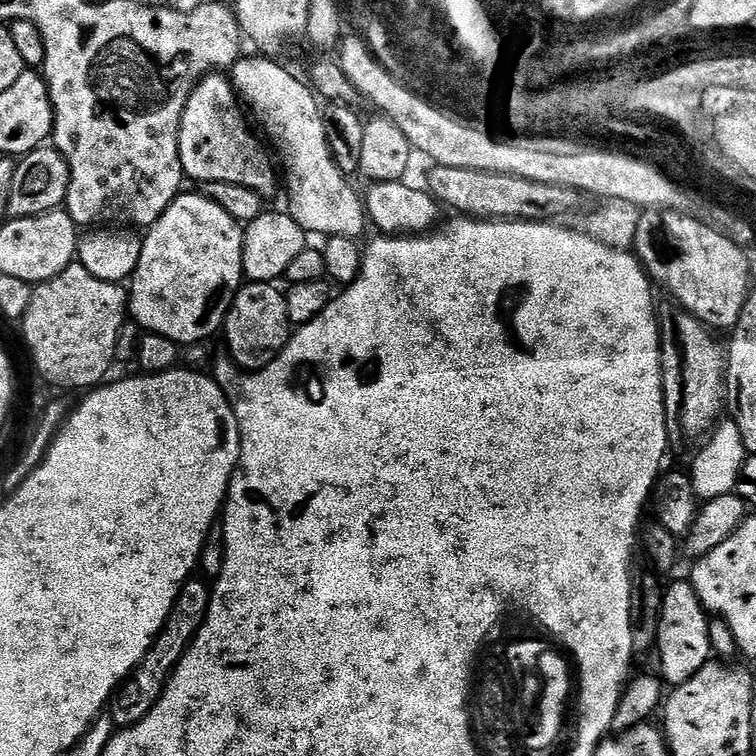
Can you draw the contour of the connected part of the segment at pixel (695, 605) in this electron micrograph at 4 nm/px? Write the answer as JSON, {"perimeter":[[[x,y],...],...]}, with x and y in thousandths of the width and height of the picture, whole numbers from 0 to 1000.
{"perimeter":[[[909,766],[894,767],[877,779],[877,799],[873,807],[873,832],[869,835],[866,861],[873,861],[872,893],[885,906],[907,902],[923,886],[943,872],[939,849],[939,815],[923,786]]]}

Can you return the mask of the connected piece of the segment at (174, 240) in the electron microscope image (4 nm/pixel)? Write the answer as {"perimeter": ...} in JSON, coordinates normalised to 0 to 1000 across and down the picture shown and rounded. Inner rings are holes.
{"perimeter":[[[263,253],[233,261],[225,272],[189,308],[183,352],[172,366],[169,413],[192,440],[225,447],[235,458],[259,455],[296,433],[296,421],[307,406],[308,390],[317,385],[323,362],[323,302],[304,288],[288,267]]]}

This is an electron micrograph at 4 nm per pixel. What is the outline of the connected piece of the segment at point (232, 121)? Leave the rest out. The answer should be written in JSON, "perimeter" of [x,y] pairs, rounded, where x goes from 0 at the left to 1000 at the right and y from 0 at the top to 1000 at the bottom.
{"perimeter":[[[275,98],[259,107],[238,157],[235,198],[241,225],[250,239],[325,246],[343,259],[354,262],[365,249],[365,228],[348,193],[333,181],[317,143],[319,134],[300,99]]]}

